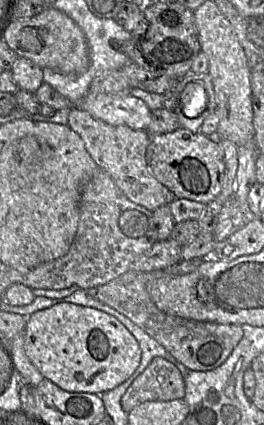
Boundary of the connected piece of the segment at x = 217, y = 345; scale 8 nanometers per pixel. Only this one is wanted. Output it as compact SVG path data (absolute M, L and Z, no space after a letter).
M203 258L181 260L162 270L141 272L128 270L111 281L90 289L87 293L96 300L115 309L140 327L150 337L160 343L174 358L186 368L210 371L225 362L243 337L243 329L238 324L219 324L185 319L159 310L149 296L149 284L166 276L184 275L193 272Z

